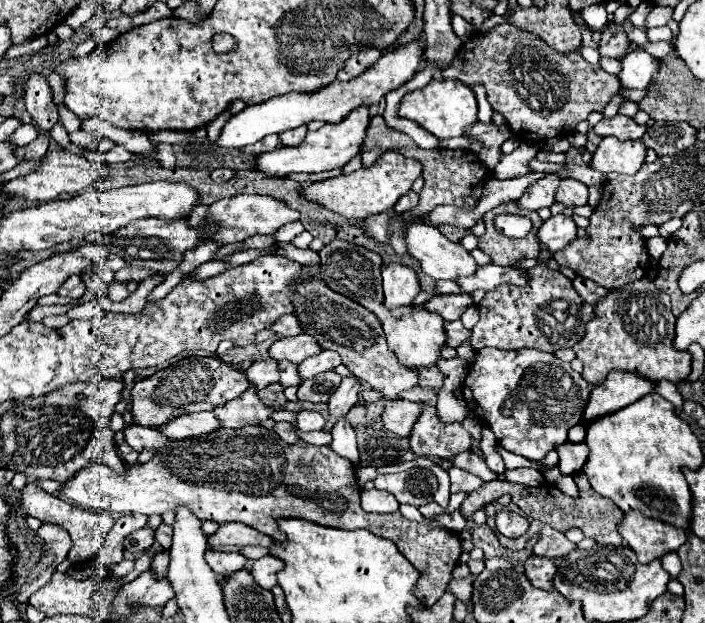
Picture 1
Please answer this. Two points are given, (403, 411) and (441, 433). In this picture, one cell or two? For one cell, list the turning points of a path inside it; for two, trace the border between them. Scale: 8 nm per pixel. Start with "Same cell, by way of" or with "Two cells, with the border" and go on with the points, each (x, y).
Two cells, with the border (399, 399), (422, 404), (420, 417), (416, 424), (414, 424), (408, 437)

